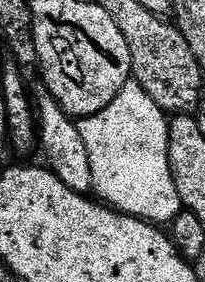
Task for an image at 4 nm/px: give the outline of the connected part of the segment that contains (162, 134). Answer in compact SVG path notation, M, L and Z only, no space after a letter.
M126 82L108 108L81 119L78 127L92 163L93 193L105 205L155 224L168 224L182 211L168 160L168 115L138 82Z

